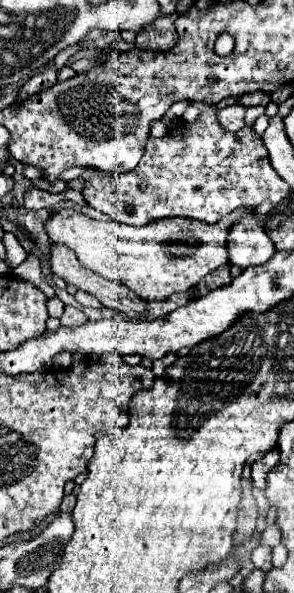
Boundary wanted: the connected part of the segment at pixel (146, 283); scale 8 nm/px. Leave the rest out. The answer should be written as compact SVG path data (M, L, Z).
M62 209L44 223L44 231L52 243L72 249L84 267L96 271L104 279L126 285L144 301L162 301L172 293L188 291L198 285L204 275L228 263L224 237L236 215L252 215L252 211L238 209L212 225L182 219L180 225L176 221L168 225L154 221L144 227L130 227L118 221L96 221L78 211Z

